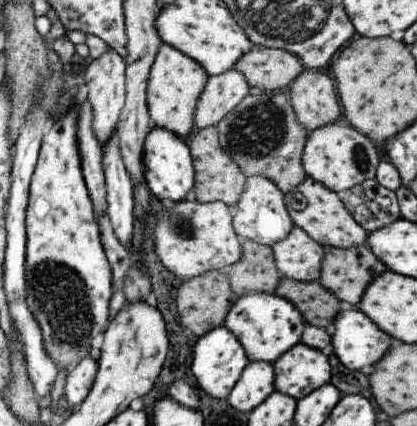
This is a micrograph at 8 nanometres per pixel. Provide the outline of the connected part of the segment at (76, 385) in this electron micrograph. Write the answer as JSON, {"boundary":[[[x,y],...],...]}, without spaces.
{"boundary":[[[83,357],[75,367],[67,371],[62,395],[70,410],[76,409],[89,393],[96,374],[96,364],[96,360]]]}

